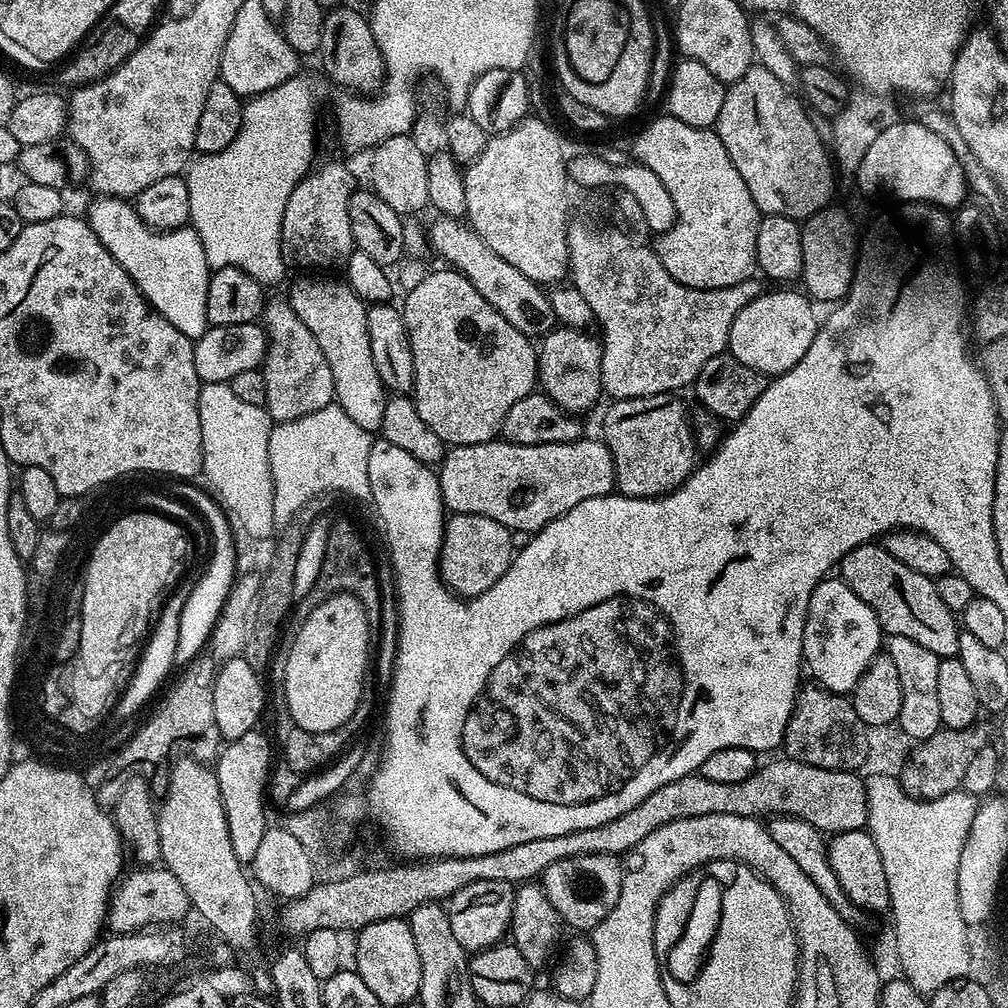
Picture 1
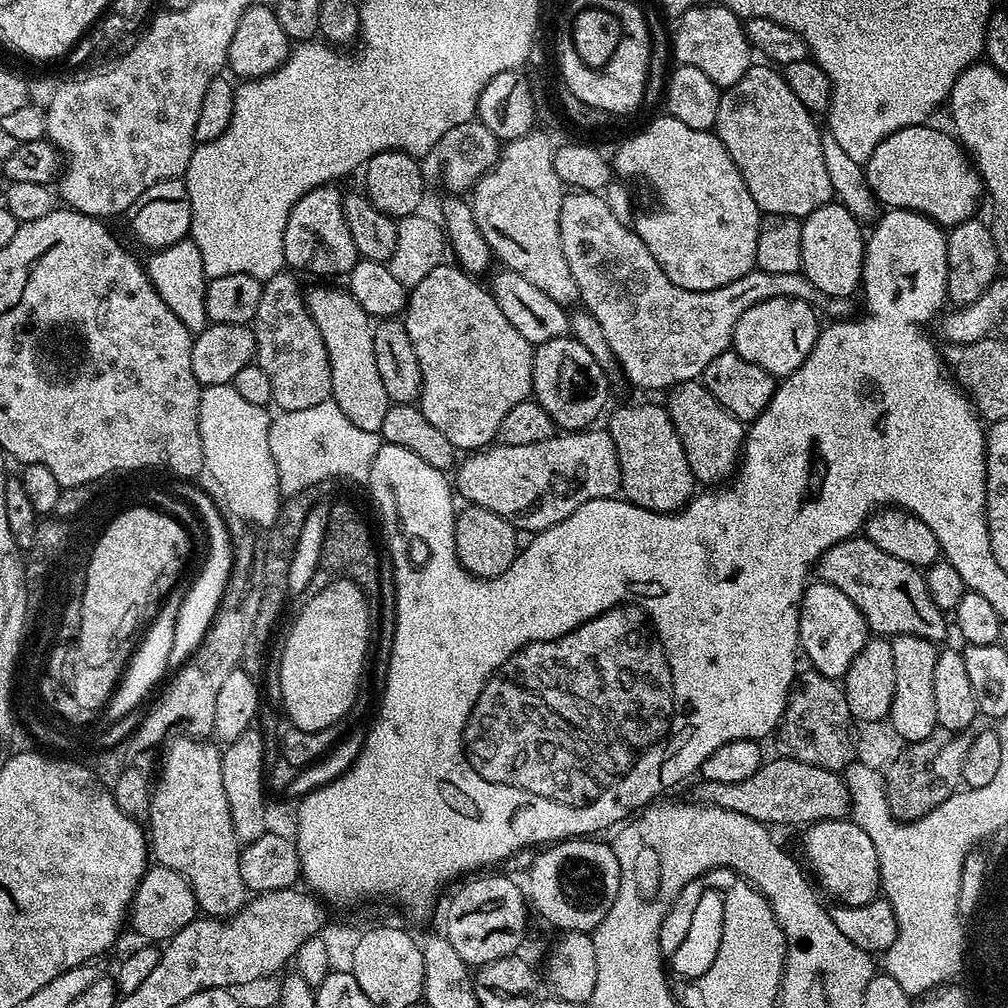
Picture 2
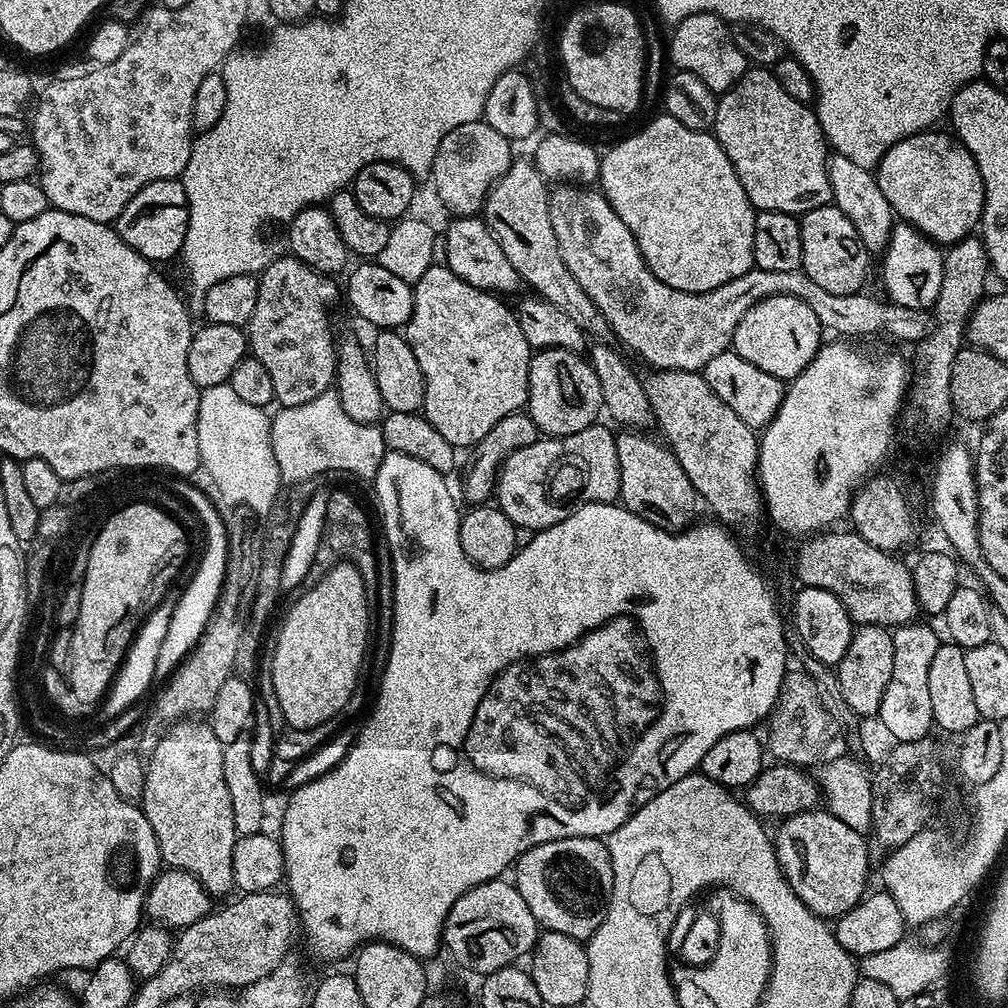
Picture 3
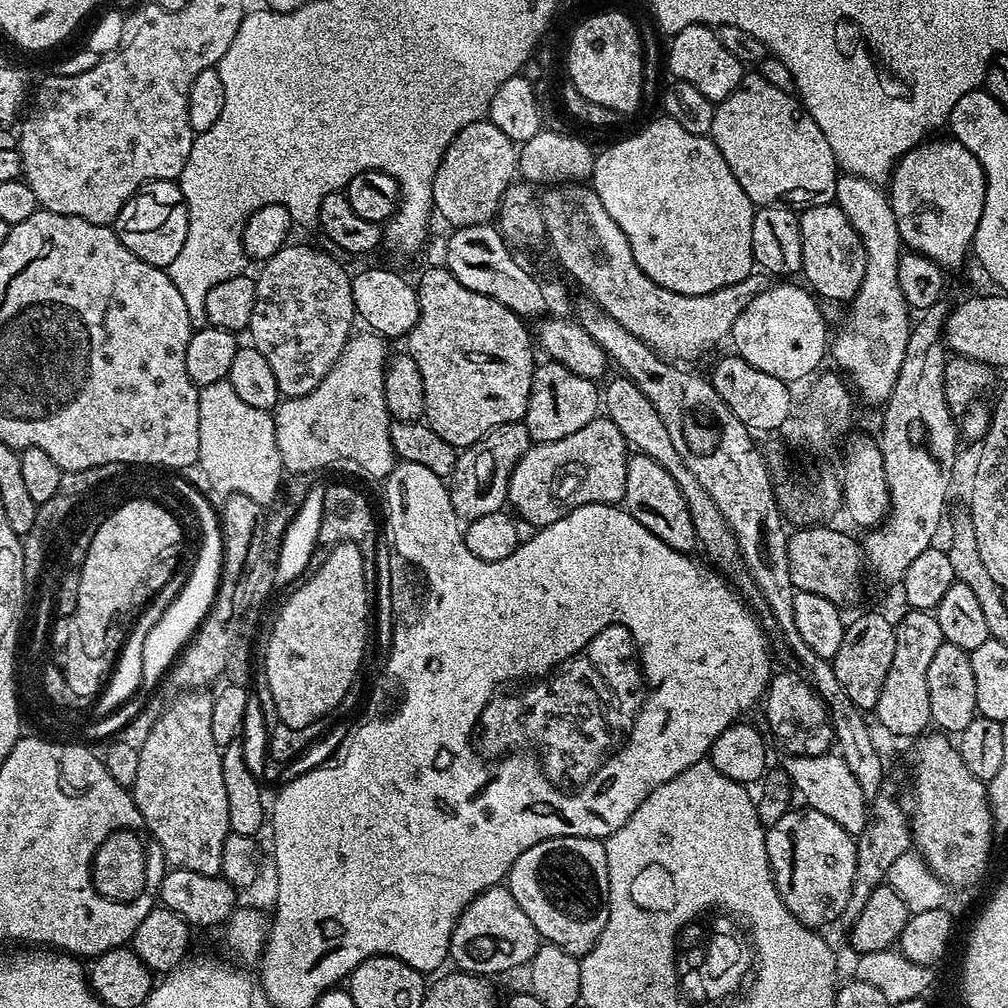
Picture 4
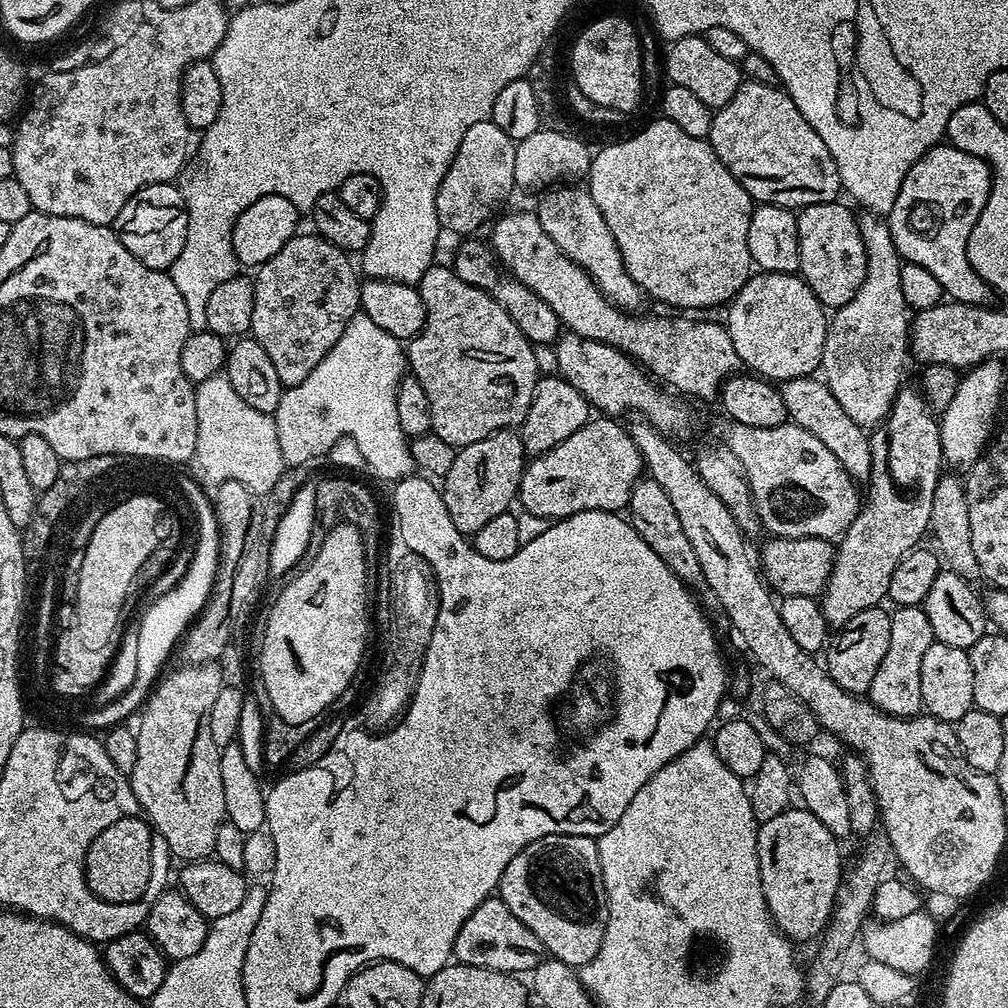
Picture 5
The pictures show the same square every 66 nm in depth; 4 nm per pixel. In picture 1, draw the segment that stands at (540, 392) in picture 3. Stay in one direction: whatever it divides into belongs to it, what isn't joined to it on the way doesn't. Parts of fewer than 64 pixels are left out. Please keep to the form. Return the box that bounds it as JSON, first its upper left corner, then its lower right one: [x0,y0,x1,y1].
[538,327,602,414]

